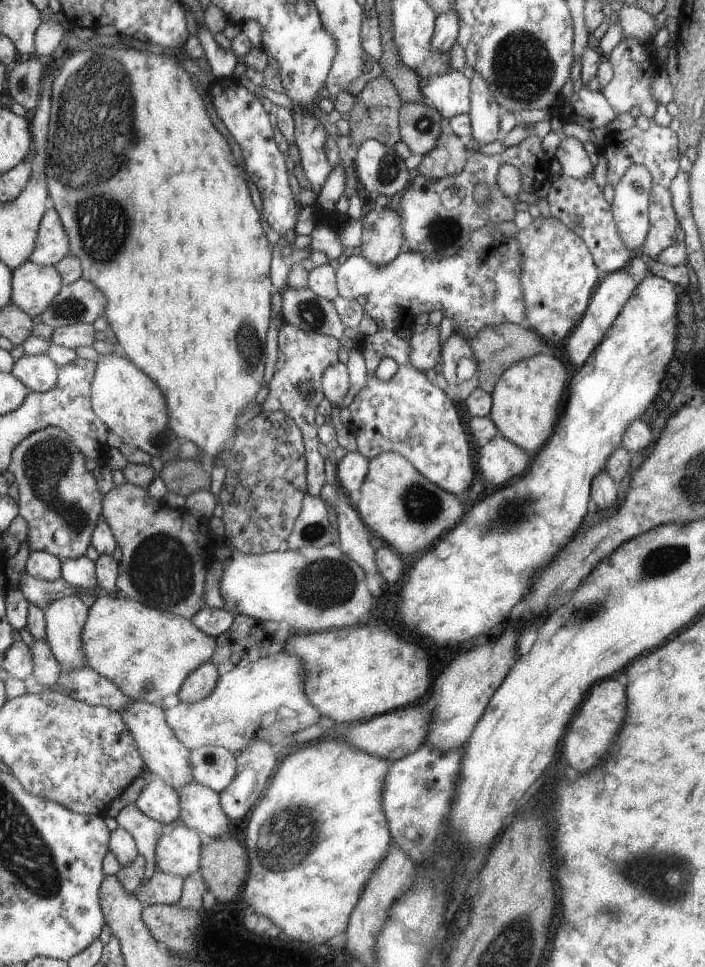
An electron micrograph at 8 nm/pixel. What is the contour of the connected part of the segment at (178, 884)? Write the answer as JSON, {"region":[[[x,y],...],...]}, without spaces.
{"region":[[[158,869],[146,884],[140,884],[140,888],[138,888],[136,894],[137,899],[146,906],[177,904],[180,900],[180,896],[182,896],[183,881],[184,878],[181,876],[171,875]]]}

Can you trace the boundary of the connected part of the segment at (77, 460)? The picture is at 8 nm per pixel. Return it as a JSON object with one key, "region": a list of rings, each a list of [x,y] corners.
{"region":[[[46,427],[32,433],[14,451],[10,471],[16,476],[20,486],[21,514],[31,526],[28,540],[31,552],[48,551],[59,556],[64,563],[88,554],[105,510],[105,494],[100,492],[96,476],[86,466],[88,458],[85,452],[82,452],[70,433],[60,427]]]}

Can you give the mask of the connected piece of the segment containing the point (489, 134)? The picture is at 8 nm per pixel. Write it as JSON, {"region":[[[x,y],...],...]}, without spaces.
{"region":[[[475,72],[471,79],[469,99],[472,138],[478,141],[480,146],[494,142],[500,129],[500,105],[487,80],[478,72]]]}

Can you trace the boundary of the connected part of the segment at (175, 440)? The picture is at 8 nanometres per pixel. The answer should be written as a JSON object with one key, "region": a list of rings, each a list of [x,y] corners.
{"region":[[[116,353],[101,355],[97,361],[97,375],[93,384],[93,405],[102,420],[124,442],[151,457],[156,456],[164,463],[175,461],[179,455],[179,448],[186,440],[177,437],[169,427],[169,409],[161,387],[156,386],[156,381],[140,368],[136,368],[131,358],[127,355],[120,356]]]}

